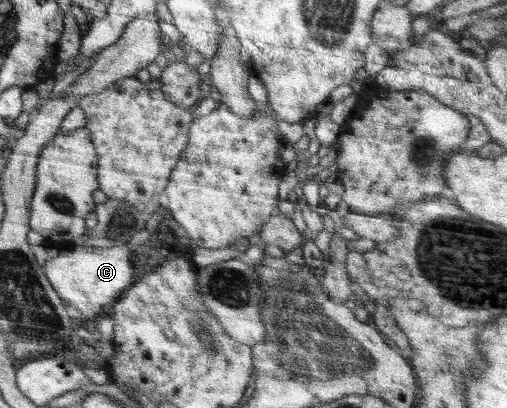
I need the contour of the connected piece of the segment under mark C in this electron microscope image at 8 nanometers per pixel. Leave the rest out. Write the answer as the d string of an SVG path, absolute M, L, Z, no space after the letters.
M72 244L58 251L57 257L49 257L42 269L63 302L72 304L82 317L93 322L103 315L102 307L105 304L114 303L133 284L130 260L135 253L126 244L116 248L88 248Z

